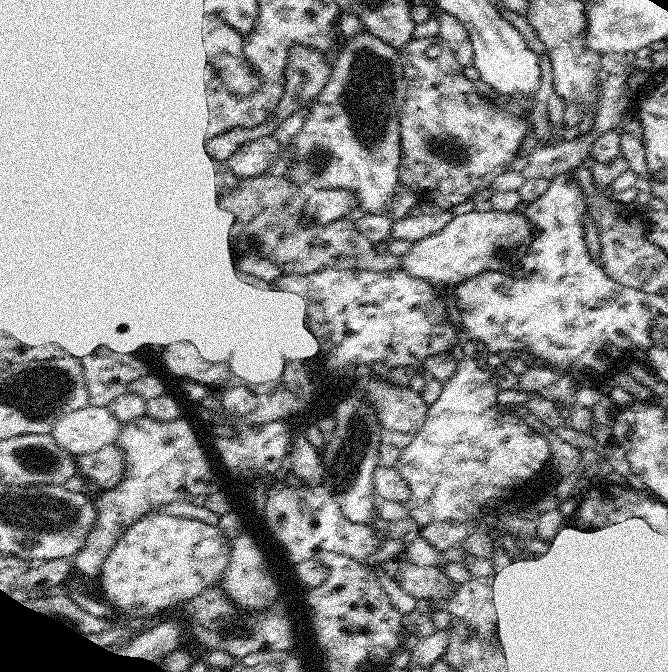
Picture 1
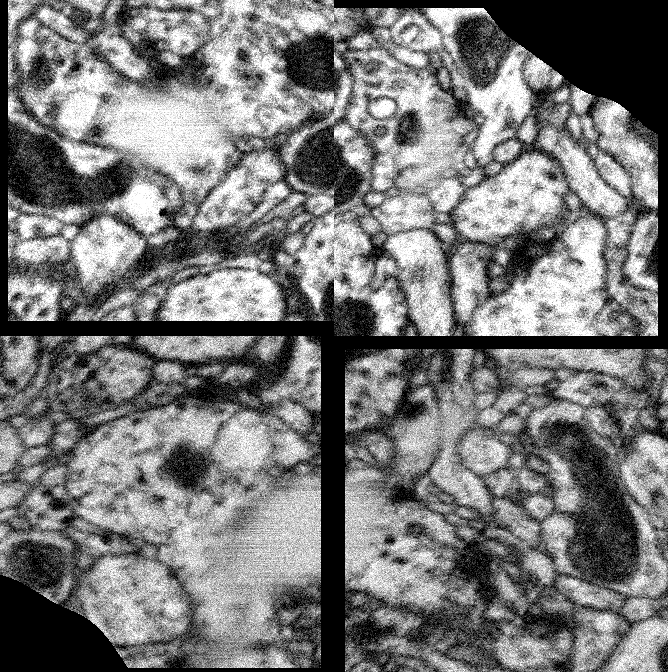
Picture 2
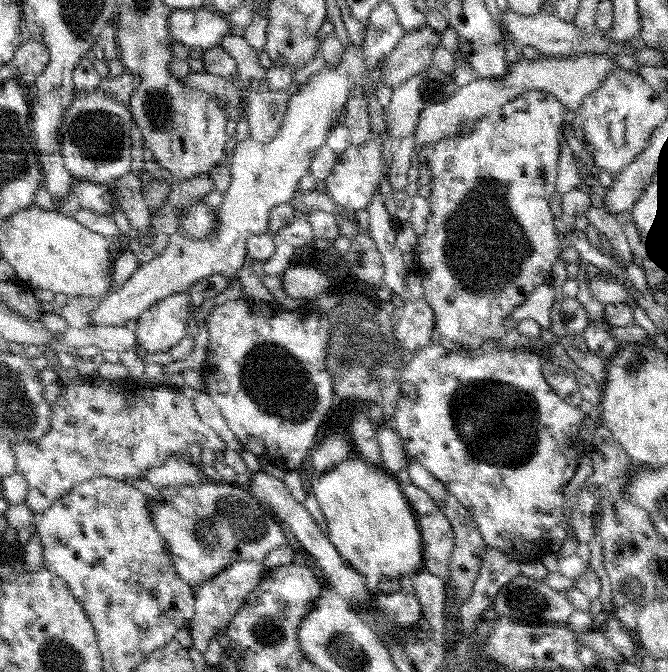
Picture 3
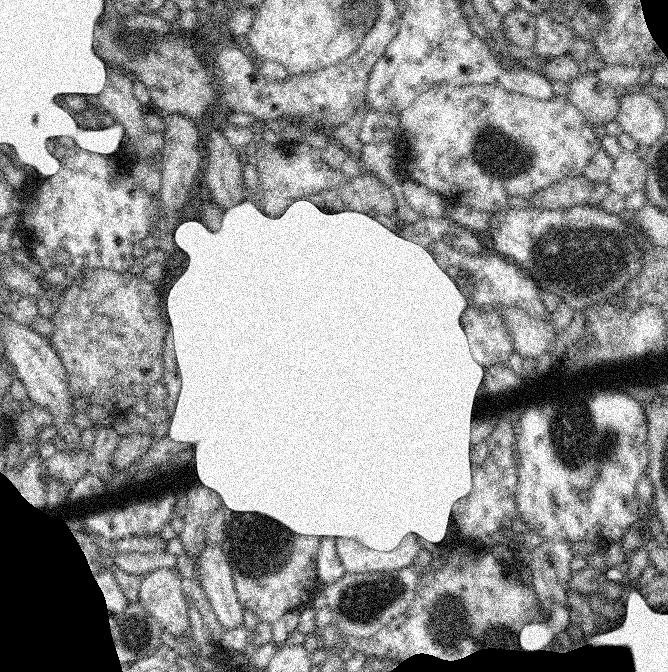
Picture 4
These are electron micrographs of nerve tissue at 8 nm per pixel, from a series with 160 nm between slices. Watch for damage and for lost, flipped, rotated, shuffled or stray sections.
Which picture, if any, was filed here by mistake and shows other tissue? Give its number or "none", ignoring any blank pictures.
4

